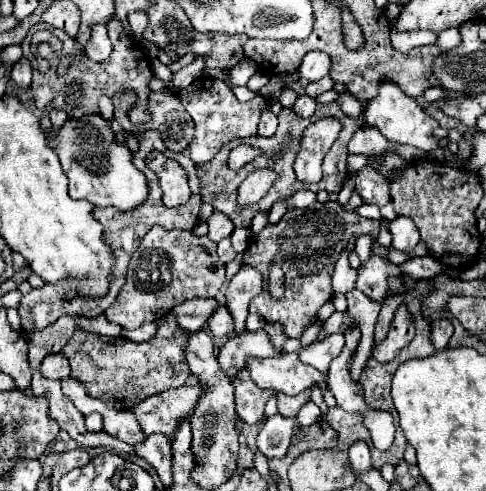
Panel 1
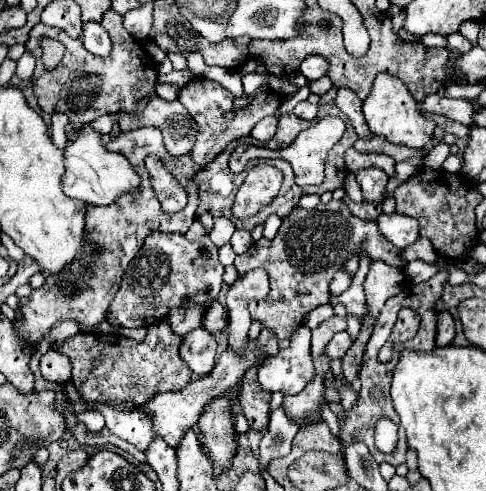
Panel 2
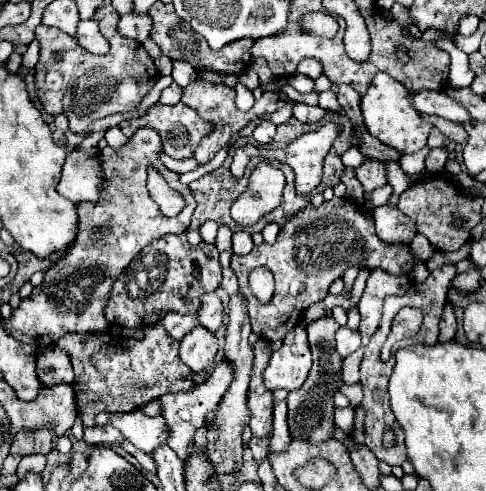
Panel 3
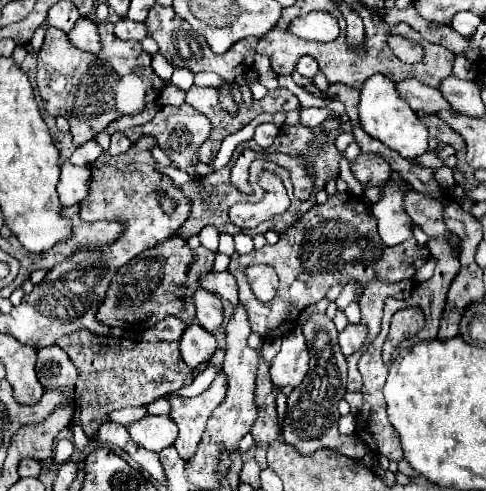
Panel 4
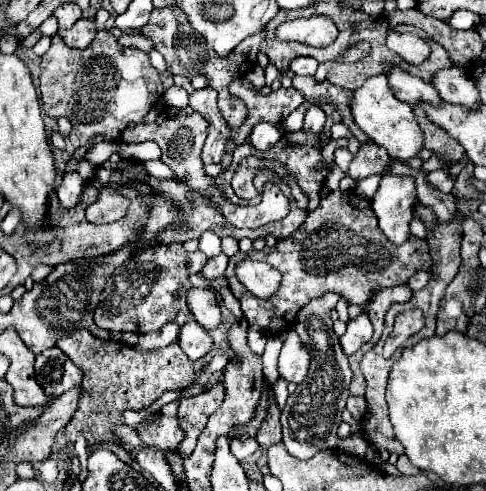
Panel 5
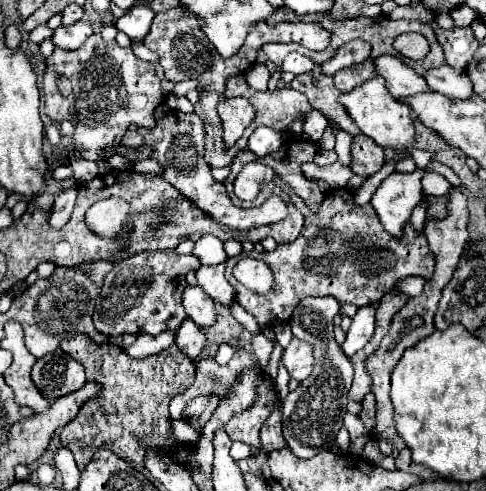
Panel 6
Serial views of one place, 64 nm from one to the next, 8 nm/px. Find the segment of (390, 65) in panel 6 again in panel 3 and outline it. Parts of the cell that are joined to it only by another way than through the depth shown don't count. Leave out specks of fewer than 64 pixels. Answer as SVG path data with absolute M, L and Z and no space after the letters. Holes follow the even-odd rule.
M444 90L420 92L420 94L414 94L412 98L414 98L416 110L422 114L442 116L442 118L448 118L448 120L460 122L460 124L466 124L470 120L468 110L462 104L458 104L456 100L452 100Z

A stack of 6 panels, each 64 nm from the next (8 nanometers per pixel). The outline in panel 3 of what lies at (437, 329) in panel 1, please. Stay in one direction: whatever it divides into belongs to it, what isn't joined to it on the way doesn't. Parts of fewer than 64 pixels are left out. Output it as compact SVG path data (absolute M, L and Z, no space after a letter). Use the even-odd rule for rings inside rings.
M446 306L444 308L444 314L442 314L442 320L440 320L440 336L438 336L438 342L448 342L452 340L456 334L456 318L454 318L454 310L452 306Z

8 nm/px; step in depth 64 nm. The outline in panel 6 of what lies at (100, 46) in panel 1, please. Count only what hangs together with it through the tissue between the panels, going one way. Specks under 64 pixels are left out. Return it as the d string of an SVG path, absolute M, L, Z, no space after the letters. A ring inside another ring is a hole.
M78 20L78 22L72 24L72 26L60 26L60 28L56 28L52 40L54 40L54 44L60 46L60 48L76 50L76 48L80 48L92 34L94 34L92 24L90 24L88 20Z

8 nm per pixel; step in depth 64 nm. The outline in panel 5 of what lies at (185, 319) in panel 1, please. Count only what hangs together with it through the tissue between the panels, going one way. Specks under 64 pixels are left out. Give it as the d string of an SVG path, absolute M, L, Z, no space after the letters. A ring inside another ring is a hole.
M168 322L164 324L160 330L154 330L154 332L146 332L146 334L140 334L140 340L136 344L136 348L146 348L146 350L156 350L156 348L164 348L172 342L178 342L178 324L174 322Z

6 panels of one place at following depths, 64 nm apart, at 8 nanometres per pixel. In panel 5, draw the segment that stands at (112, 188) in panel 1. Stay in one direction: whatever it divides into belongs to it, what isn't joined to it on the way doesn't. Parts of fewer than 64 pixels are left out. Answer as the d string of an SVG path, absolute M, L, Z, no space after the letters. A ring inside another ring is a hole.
M66 172L62 176L62 184L56 190L58 200L60 200L60 206L62 208L76 206L80 202L80 198L82 198L84 184L86 184L86 180L78 172Z

